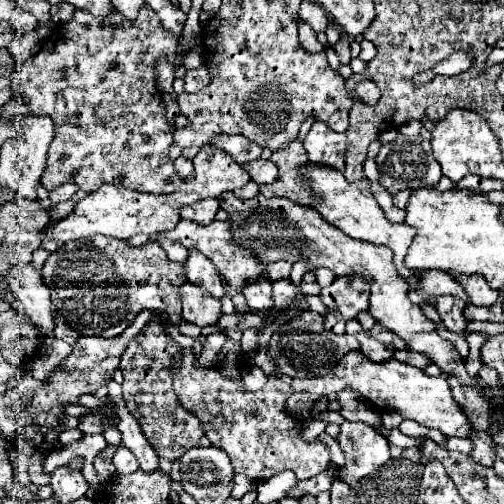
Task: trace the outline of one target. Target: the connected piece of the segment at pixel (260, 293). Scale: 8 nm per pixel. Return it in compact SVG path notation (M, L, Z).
M258 279L254 285L248 285L242 293L246 295L248 305L256 311L270 311L274 307L272 283L268 283L266 279Z

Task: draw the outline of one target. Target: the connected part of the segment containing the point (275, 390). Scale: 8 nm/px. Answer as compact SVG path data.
M180 347L180 361L176 361L176 377L172 379L172 389L178 395L180 405L188 413L196 413L196 417L200 417L200 423L204 425L204 435L210 439L210 443L214 447L226 451L226 455L230 457L230 461L234 465L234 473L244 473L254 481L266 481L272 475L276 475L284 469L290 469L290 471L294 471L298 481L304 481L332 465L330 451L324 443L320 443L318 439L306 441L302 437L302 423L296 417L292 417L292 413L286 407L286 399L294 393L294 389L288 383L280 381L278 377L268 377L266 385L258 391L248 391L248 389L236 385L234 381L230 381L228 377L224 377L220 373L220 367L216 367L216 365L210 369L202 367L198 363L194 349Z

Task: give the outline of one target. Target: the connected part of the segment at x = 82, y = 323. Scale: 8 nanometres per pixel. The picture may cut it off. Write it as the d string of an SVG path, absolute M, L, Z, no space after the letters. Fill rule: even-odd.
M90 237L88 241L68 241L48 257L42 267L42 275L52 291L52 303L68 321L68 325L80 335L116 337L134 321L138 273L128 271L128 279L122 277L120 283L118 255L122 257L122 267L126 271L128 253L138 249L146 253L164 253L156 241L130 247L128 241L116 241L112 237Z

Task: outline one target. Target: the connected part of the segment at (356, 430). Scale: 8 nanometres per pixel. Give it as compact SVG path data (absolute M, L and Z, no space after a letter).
M344 421L338 443L348 459L348 465L340 467L338 473L340 479L350 487L356 487L362 477L374 473L390 459L386 437L366 423Z

